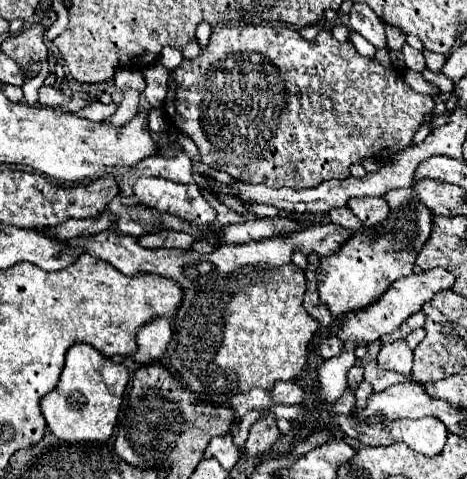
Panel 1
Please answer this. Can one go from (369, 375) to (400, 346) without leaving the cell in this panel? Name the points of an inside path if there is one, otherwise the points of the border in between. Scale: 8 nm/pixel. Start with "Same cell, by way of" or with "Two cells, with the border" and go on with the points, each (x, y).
Two cells, with the border (375, 360), (375, 362), (381, 368), (389, 369), (390, 371), (394, 371), (394, 373), (399, 373), (403, 376), (408, 376), (409, 374), (411, 374)

